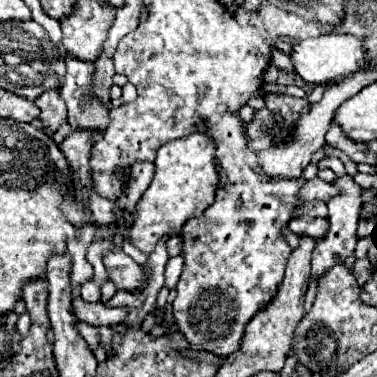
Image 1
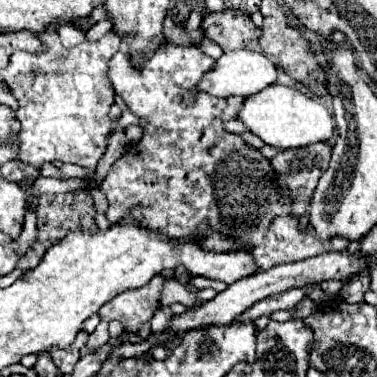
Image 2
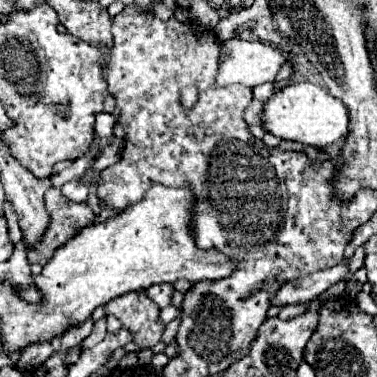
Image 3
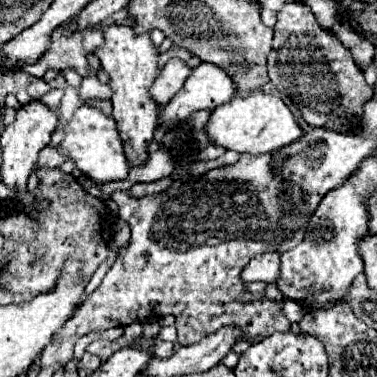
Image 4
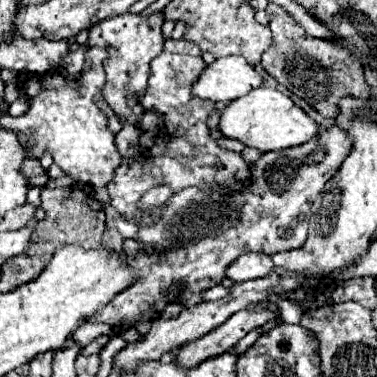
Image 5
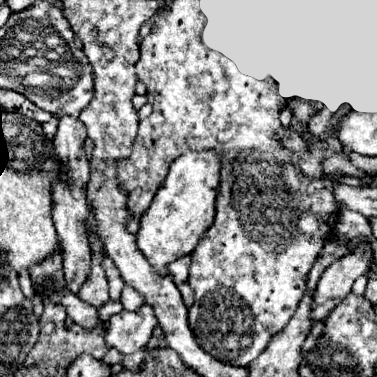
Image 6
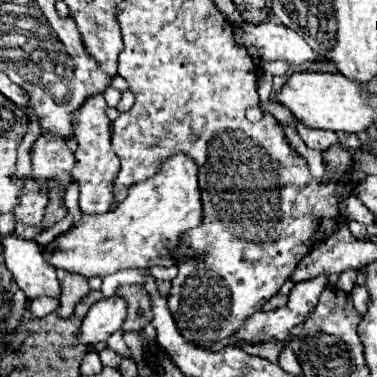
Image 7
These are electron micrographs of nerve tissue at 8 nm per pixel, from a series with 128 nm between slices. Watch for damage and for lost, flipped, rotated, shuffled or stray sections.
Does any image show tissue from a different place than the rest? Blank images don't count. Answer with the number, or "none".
none

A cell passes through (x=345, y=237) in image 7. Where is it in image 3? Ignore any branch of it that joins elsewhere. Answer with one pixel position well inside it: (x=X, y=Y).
(x=303, y=289)

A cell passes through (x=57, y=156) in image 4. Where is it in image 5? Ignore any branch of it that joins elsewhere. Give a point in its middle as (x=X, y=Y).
(x=32, y=168)

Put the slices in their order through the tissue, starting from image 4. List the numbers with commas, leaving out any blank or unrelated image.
4, 5, 2, 3, 7, 6, 1

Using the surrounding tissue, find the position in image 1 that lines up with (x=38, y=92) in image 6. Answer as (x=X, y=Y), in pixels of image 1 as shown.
(x=18, y=93)

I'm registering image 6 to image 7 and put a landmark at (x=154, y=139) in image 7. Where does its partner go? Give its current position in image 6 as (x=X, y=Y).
(x=171, y=150)

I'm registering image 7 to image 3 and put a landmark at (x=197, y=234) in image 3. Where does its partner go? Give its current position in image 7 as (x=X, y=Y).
(x=195, y=225)

